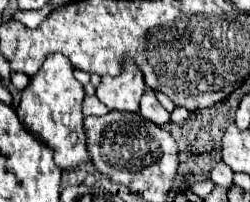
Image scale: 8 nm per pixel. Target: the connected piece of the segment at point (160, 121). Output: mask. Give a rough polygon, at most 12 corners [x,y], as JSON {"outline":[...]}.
{"outline":[[151,88],[141,98],[143,118],[157,126],[169,122],[169,112]]}

